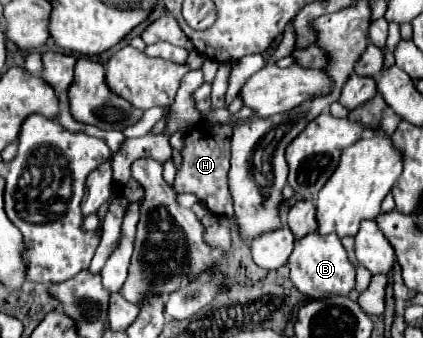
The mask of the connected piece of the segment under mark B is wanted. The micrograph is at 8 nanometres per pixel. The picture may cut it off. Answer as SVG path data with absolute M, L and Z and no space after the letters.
M315 231L307 233L303 239L295 239L287 265L291 269L293 285L309 299L349 295L349 291L355 287L355 267L337 235L321 235Z

